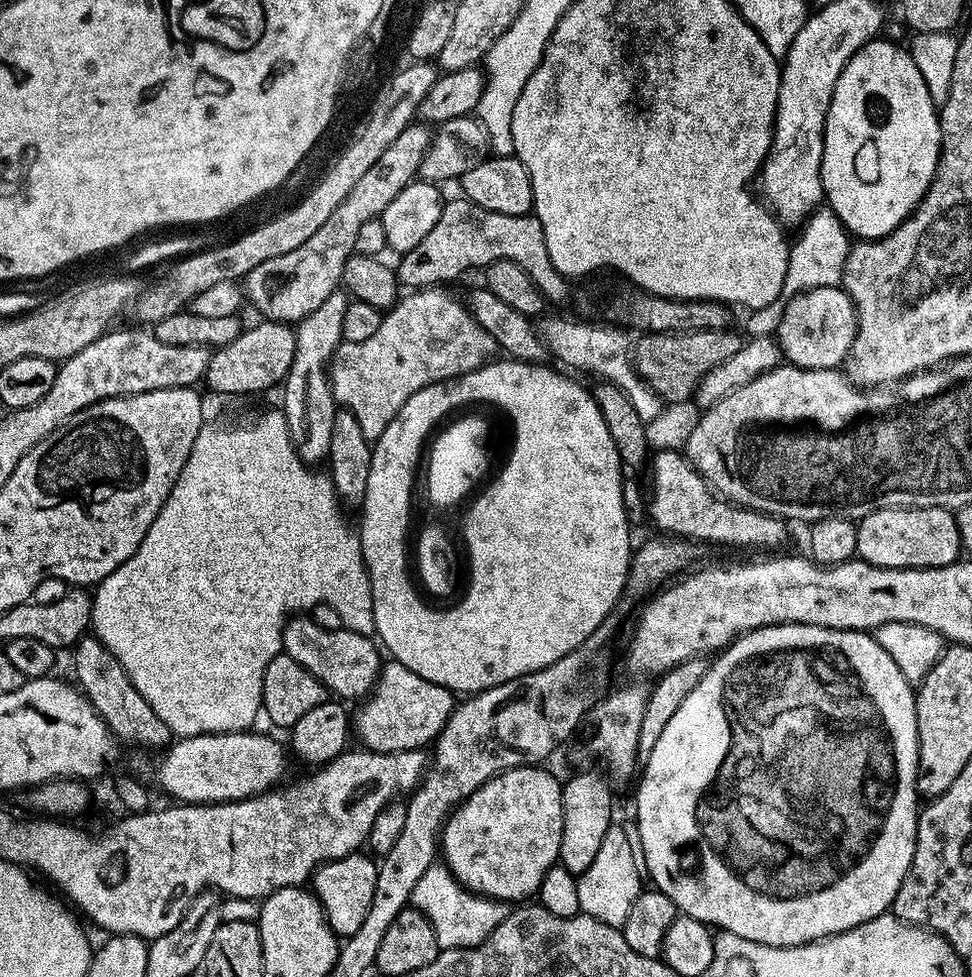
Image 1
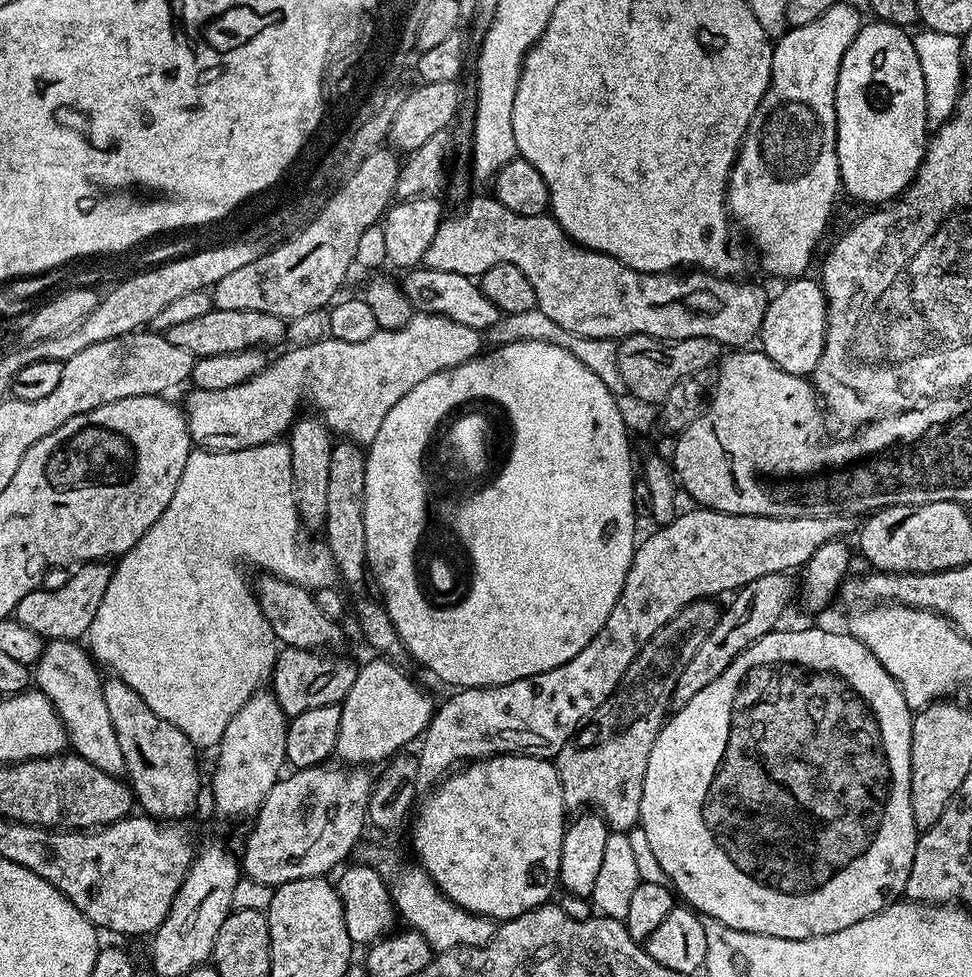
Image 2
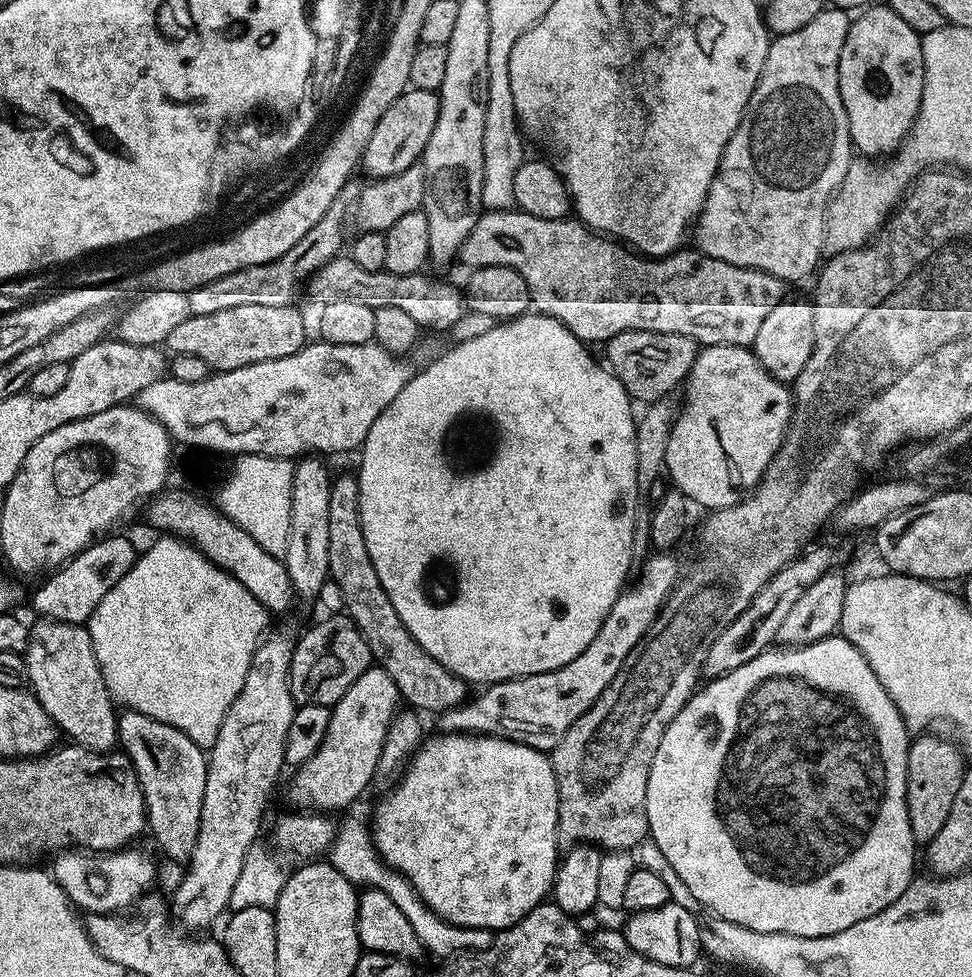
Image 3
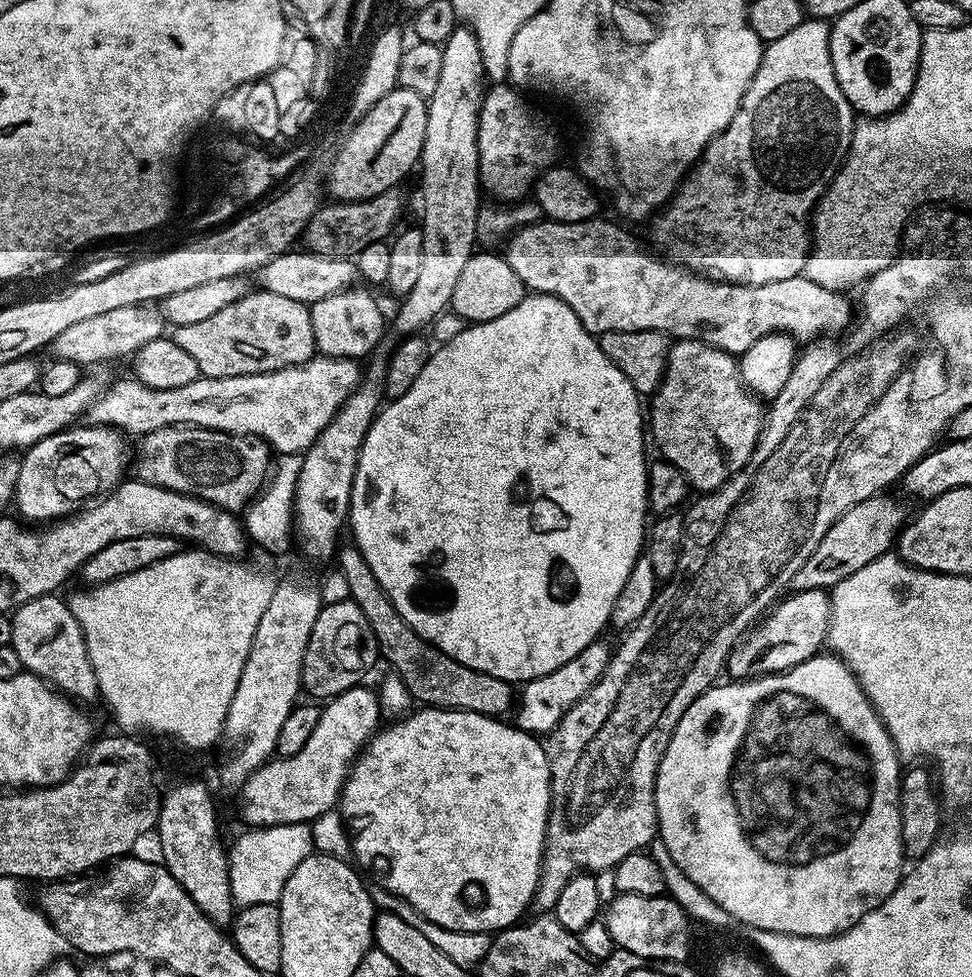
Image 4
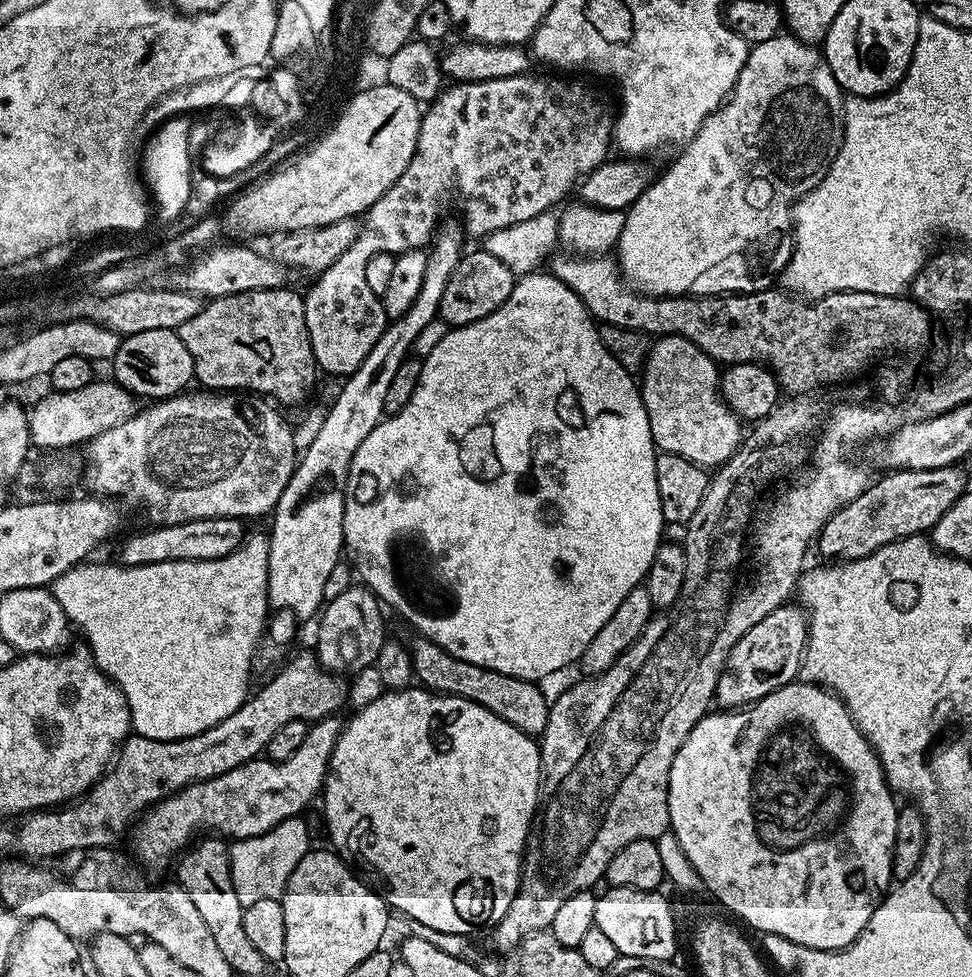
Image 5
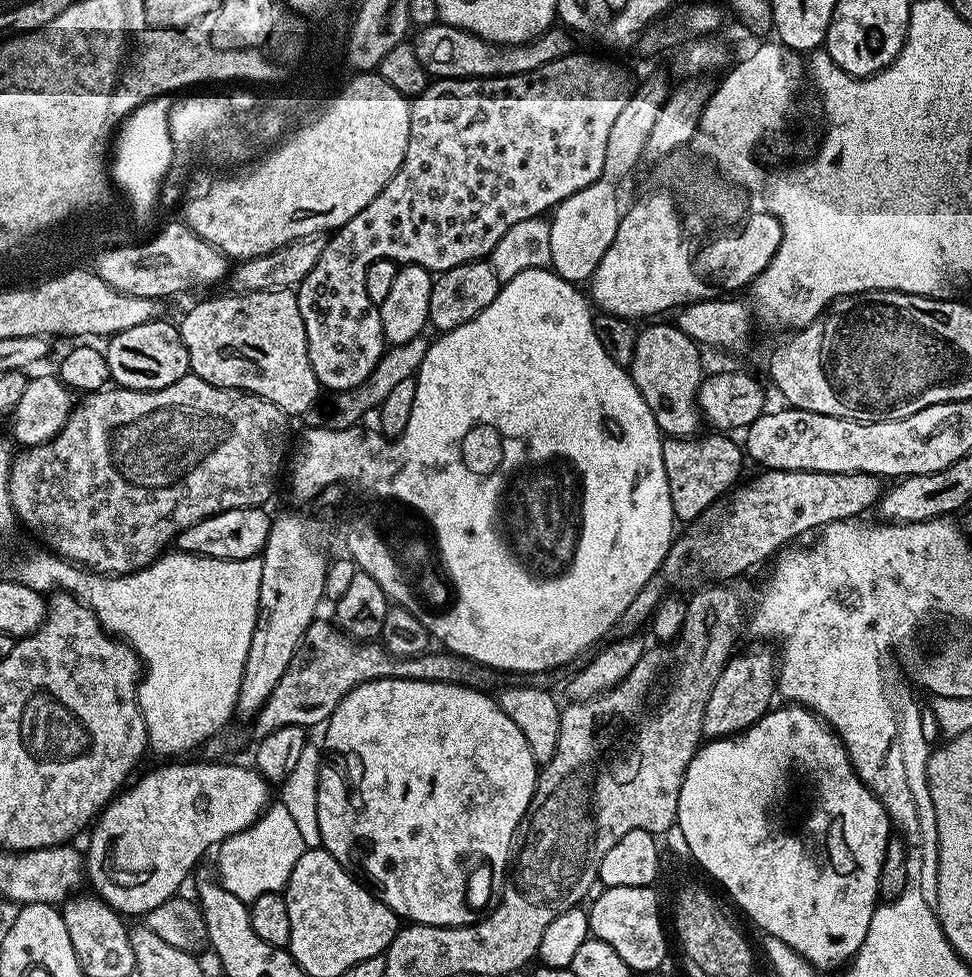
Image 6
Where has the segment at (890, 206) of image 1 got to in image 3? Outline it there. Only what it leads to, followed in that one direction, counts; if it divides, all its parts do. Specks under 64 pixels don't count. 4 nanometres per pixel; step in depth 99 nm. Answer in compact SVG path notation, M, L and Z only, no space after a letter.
M868 6L857 16L860 17L858 17L857 20L855 17L855 19L849 23L846 42L842 46L842 54L838 62L838 86L842 94L842 106L846 106L846 118L850 126L853 149L855 149L859 155L861 152L861 154L864 155L861 157L864 158L884 158L899 149L904 137L912 131L912 123L916 121L916 115L920 109L922 90L924 89L924 55L922 54L922 46L920 45L922 36L921 33L910 30L909 24L902 18L898 18L898 14L894 14L894 10L890 10L887 6L880 6L880 8L871 8L871 6Z

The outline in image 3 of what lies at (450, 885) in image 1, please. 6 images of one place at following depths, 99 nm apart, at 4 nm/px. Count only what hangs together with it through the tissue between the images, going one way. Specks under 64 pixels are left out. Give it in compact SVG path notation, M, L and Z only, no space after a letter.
M348 816L344 821L341 819L337 823L336 837L333 838L332 846L326 853L326 860L334 866L334 870L338 870L338 874L342 874L342 878L355 884L357 889L374 888L388 895L398 906L398 910L402 910L406 922L414 926L414 934L418 934L418 938L424 943L429 953L433 952L436 956L452 958L457 954L486 950L492 944L493 929L458 926L442 919L434 910L430 910L430 906L426 906L426 902L414 890L410 881L397 868L391 868L383 860L380 851L376 848L376 843L372 841L369 825L365 821L363 824L358 817Z

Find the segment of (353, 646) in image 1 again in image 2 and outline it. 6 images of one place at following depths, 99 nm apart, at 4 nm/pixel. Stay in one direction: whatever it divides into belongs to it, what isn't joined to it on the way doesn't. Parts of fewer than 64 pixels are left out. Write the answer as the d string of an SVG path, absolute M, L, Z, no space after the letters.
M267 574L257 575L254 591L256 601L281 645L290 648L310 648L313 650L336 650L344 640L341 625L326 618L315 605L313 593L289 580Z

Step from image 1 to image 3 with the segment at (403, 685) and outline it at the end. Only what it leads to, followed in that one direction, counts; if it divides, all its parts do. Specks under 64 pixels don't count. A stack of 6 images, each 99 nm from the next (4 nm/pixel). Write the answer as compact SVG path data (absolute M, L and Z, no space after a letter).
M370 666L352 683L350 690L342 694L342 698L331 705L332 717L326 738L322 746L304 764L295 769L292 781L288 784L288 800L300 810L315 810L320 814L336 814L339 808L348 808L364 792L364 787L372 784L372 775L378 766L378 758L382 754L382 746L386 742L386 734L390 730L402 701L398 686L394 684L386 670L379 666Z

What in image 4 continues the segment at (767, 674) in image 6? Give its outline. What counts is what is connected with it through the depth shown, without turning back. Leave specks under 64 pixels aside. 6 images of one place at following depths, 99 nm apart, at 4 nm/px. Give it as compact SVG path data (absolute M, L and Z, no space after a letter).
M823 588L785 595L732 649L726 665L727 675L729 672L733 681L751 680L785 672L806 662L825 647L831 617L832 597Z

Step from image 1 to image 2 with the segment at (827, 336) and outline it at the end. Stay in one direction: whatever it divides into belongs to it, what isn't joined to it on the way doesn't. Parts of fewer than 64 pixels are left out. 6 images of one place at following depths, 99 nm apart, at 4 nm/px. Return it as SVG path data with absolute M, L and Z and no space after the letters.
M789 279L785 283L788 285L769 299L758 337L759 347L768 355L770 362L774 362L774 366L786 370L786 374L805 378L811 377L818 366L818 358L822 358L828 326L828 303L824 289L815 279L808 279Z

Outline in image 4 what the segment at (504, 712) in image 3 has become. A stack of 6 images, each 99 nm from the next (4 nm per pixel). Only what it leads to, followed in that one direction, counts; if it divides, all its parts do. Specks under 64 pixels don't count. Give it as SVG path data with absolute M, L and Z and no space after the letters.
M597 638L590 646L586 646L586 650L574 654L574 658L570 658L570 662L558 666L558 670L554 670L542 678L527 681L519 689L518 699L514 704L516 727L522 729L523 732L533 734L553 732L560 719L600 681L609 659L610 648L603 644L603 639Z

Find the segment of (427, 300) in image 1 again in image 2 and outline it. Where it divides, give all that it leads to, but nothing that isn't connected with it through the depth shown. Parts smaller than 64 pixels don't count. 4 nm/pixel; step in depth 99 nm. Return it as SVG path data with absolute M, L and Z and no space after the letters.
M425 312L413 314L410 322L406 322L406 326L402 326L393 332L381 332L377 330L370 338L366 338L366 342L342 342L341 340L331 338L323 339L316 340L313 344L304 344L301 348L292 348L289 352L282 353L273 364L272 361L265 363L264 369L257 376L250 378L246 382L242 382L238 386L230 386L227 390L192 388L189 391L189 396L185 400L182 400L182 411L188 418L188 433L190 434L193 445L197 449L207 450L209 452L233 452L234 450L242 450L243 448L253 448L259 444L270 444L279 441L291 429L293 420L297 419L298 413L301 411L299 408L309 400L317 408L313 409L318 413L320 419L323 420L324 425L328 427L329 432L335 434L337 437L351 440L354 444L367 446L374 442L374 438L378 438L378 430L382 430L382 422L386 422L386 414L390 414L390 410L394 410L394 406L398 406L398 398L406 398L406 394L410 394L410 390L414 390L414 386L418 386L418 382L426 382L426 378L430 378L430 374L438 374L442 370L450 370L462 362L474 359L474 357L481 355L482 352L481 333L470 330L470 326L461 326L460 323L454 322L445 316L435 316L434 314L426 314Z

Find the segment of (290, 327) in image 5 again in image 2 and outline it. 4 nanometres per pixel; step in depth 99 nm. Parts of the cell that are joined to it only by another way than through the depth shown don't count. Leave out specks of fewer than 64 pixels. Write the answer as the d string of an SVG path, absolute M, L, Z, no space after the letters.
M218 310L202 314L202 318L193 318L191 322L182 322L178 326L170 326L166 333L168 341L182 350L190 350L197 358L214 354L234 354L238 350L276 344L284 336L285 321L274 314L266 314L258 310Z

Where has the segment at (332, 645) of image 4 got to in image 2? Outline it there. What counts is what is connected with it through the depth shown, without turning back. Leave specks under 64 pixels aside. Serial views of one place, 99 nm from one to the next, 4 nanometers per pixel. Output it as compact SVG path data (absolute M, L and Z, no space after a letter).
M284 646L279 649L270 673L270 690L285 716L297 716L302 710L314 710L314 706L340 704L346 698L350 686L354 686L357 665L336 655L340 654L325 654L310 648Z

